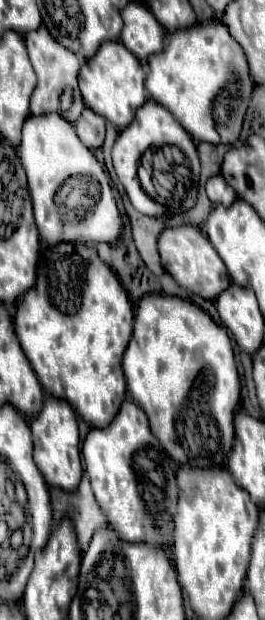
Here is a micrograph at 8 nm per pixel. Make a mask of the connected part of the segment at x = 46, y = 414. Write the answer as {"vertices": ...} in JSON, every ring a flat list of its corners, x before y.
{"vertices":[[47,398,41,414,33,418,31,422,33,432,33,460,43,474,45,482,49,486,57,486,65,492,75,492,83,474,81,459,79,428,77,428,77,416,73,414,73,408,67,402,61,402,59,398]]}

